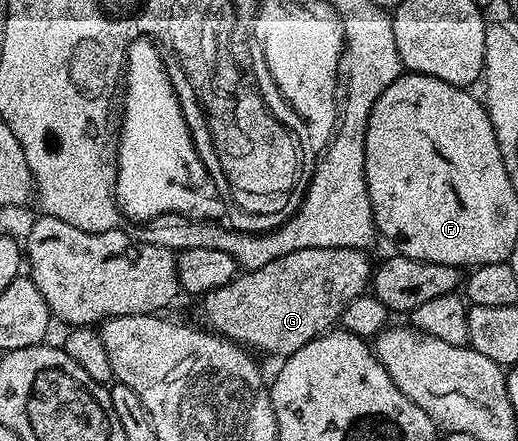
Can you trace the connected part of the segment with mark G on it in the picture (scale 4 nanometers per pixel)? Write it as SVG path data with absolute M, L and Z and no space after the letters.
M343 247L340 249L296 249L296 253L287 253L285 257L280 257L276 261L268 261L268 265L260 265L260 269L242 271L238 278L231 281L228 285L201 296L202 319L207 323L203 324L213 334L221 335L223 339L228 339L232 343L245 345L255 352L267 351L270 355L278 355L277 357L285 357L296 353L296 349L304 349L304 345L308 345L308 341L312 341L317 335L322 335L326 331L331 330L341 320L344 309L348 309L348 305L352 301L356 301L356 297L367 294L368 288L372 283L372 262L370 263L370 259L366 255L369 254L363 249L344 249Z

